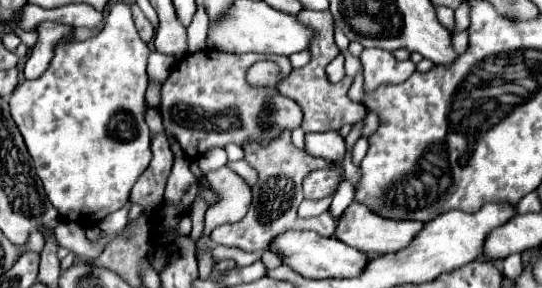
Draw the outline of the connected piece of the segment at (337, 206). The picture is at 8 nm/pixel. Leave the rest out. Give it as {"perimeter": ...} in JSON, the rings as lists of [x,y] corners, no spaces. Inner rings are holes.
{"perimeter":[[[341,181],[339,183],[339,189],[337,189],[337,193],[335,193],[335,197],[333,197],[333,203],[331,203],[331,215],[333,215],[333,219],[335,219],[335,223],[343,217],[341,213],[345,213],[345,209],[351,205],[355,201],[355,191],[351,189],[351,185],[347,185],[347,181]]]}

